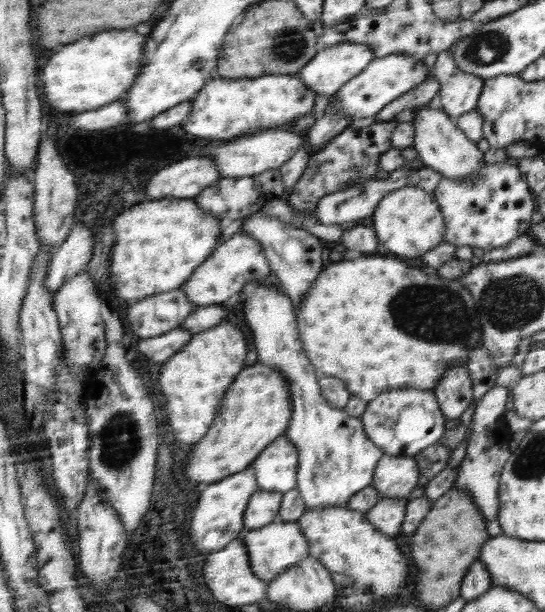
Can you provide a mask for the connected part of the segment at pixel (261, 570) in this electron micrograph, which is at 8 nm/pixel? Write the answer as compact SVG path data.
M275 520L266 527L259 530L241 531L239 536L243 539L243 543L247 545L250 553L250 560L253 562L253 572L264 581L270 583L277 578L282 572L289 570L297 563L301 563L310 554L310 545L302 525L295 522Z

